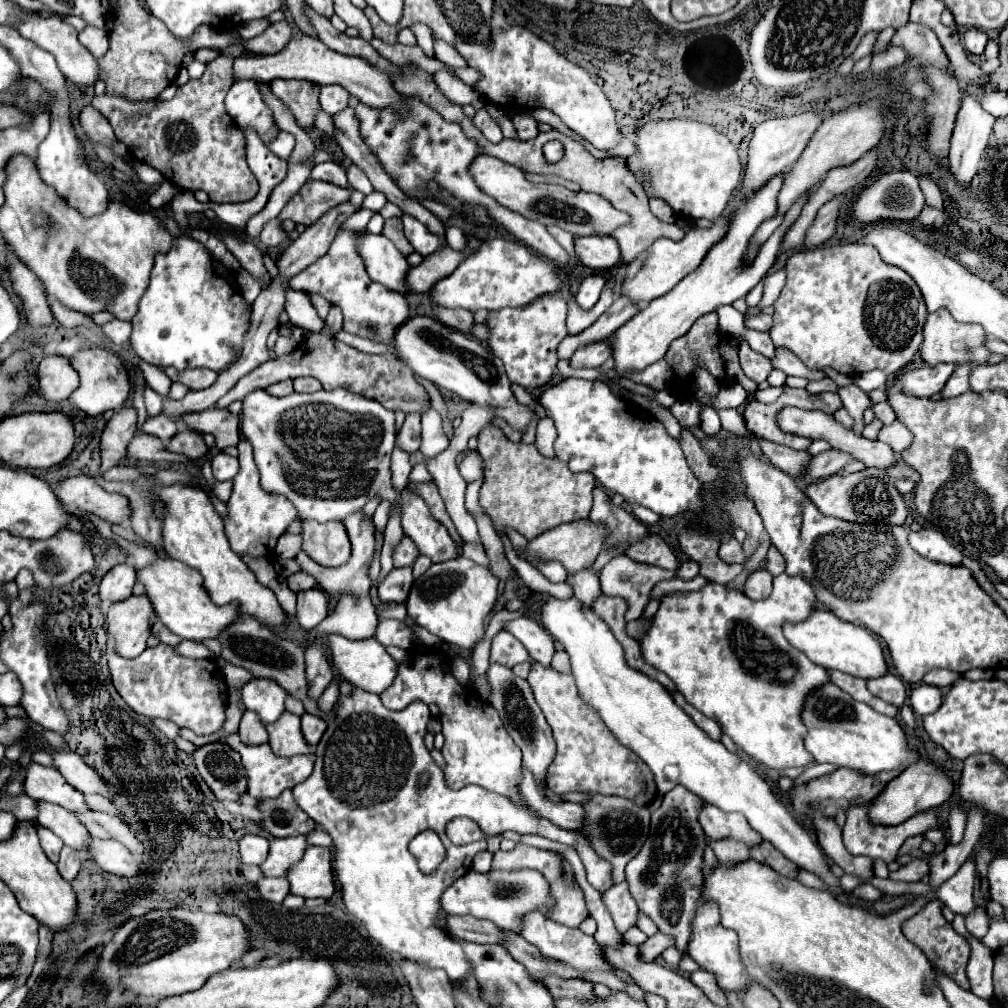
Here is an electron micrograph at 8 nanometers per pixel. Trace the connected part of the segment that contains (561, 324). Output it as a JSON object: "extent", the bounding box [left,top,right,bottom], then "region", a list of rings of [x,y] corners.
{"extent":[486,294,568,390],"region":[[[547,294],[536,300],[536,304],[528,304],[528,308],[504,308],[500,312],[490,312],[486,318],[488,326],[488,340],[492,354],[500,358],[506,366],[508,378],[526,388],[526,390],[540,390],[556,374],[556,348],[568,336],[566,330],[567,301],[560,295]]]}

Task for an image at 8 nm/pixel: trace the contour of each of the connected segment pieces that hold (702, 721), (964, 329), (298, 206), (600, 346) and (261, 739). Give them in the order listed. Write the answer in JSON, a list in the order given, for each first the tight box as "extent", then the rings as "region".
[{"extent":[692,712,722,740],"region":[[[694,712],[692,718],[694,718],[694,722],[696,722],[696,724],[698,724],[698,726],[708,734],[708,736],[712,736],[714,740],[720,740],[722,730],[720,730],[720,726],[718,726],[714,720],[710,720],[710,718],[706,718],[706,716],[698,714],[698,712]]]},{"extent":[920,308,990,366],"region":[[[942,308],[932,312],[932,314],[928,314],[928,318],[926,318],[920,356],[922,356],[924,364],[928,364],[928,366],[936,366],[938,362],[986,364],[990,352],[984,346],[984,338],[986,338],[986,334],[984,334],[984,330],[980,326],[958,322],[958,320],[952,318],[952,314],[947,309]]]},{"extent":[280,180,350,226],"region":[[[308,180],[300,192],[296,192],[280,212],[280,220],[292,220],[296,224],[310,226],[330,208],[350,198],[350,188],[338,188],[328,182]]]},{"extent":[570,342,612,368],"region":[[[594,342],[594,344],[578,348],[574,356],[570,358],[570,366],[572,368],[600,368],[610,358],[610,354],[612,350],[608,348],[606,342]]]},{"extent":[240,710,268,744],"region":[[[246,710],[240,722],[240,742],[242,744],[264,744],[268,742],[268,732],[266,728],[262,728],[262,722],[256,720],[256,714]]]}]

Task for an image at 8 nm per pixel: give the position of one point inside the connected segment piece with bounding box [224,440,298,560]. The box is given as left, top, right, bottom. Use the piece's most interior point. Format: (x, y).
(256, 519)

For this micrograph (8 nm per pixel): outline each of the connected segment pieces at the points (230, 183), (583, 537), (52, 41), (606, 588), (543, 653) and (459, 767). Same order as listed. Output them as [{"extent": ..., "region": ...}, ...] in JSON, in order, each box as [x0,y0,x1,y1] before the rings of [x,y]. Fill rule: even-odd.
[{"extent":[92,56,258,202],"region":[[[218,56],[210,64],[206,64],[206,72],[200,80],[188,80],[184,86],[180,86],[172,100],[168,102],[128,102],[120,96],[94,96],[92,106],[108,118],[108,122],[114,128],[114,134],[120,142],[124,142],[130,150],[130,154],[154,166],[164,174],[168,182],[178,186],[186,192],[204,190],[212,202],[246,202],[252,200],[258,192],[258,182],[254,174],[250,172],[246,164],[246,140],[242,130],[234,124],[234,120],[224,110],[224,98],[228,88],[232,86],[232,58]]]},{"extent":[518,520,606,576],"region":[[[578,520],[572,524],[560,524],[560,528],[552,528],[548,532],[544,532],[544,536],[538,536],[536,540],[528,542],[528,546],[518,552],[518,556],[526,562],[552,562],[558,560],[566,572],[572,576],[584,568],[590,568],[596,560],[596,556],[600,554],[600,550],[604,548],[604,538],[606,538],[606,530],[600,528],[602,524],[592,524],[590,520]]]},{"extent":[18,16,100,86],"region":[[[48,16],[48,18],[32,18],[32,20],[28,20],[26,24],[22,22],[20,26],[18,26],[18,32],[24,36],[24,38],[28,38],[28,40],[32,40],[36,46],[40,46],[42,50],[46,50],[46,52],[50,52],[54,58],[56,58],[56,62],[58,62],[58,68],[60,68],[60,72],[66,76],[66,80],[68,82],[72,82],[72,84],[82,84],[82,86],[92,86],[92,84],[96,84],[98,80],[100,80],[100,66],[98,66],[98,62],[96,62],[96,58],[90,54],[90,50],[86,48],[86,46],[82,46],[80,42],[78,42],[78,32],[70,26],[70,24],[66,24],[64,20],[60,20],[60,18],[56,18],[56,16]]]},{"extent":[600,556,674,620],"region":[[[628,556],[612,558],[600,572],[600,586],[602,592],[608,596],[620,596],[628,602],[628,612],[624,614],[626,620],[638,620],[644,608],[650,602],[652,588],[662,582],[674,578],[674,572],[638,564]]]},{"extent":[504,618,556,666],"region":[[[518,618],[518,620],[512,620],[504,626],[508,632],[512,632],[528,650],[530,658],[542,666],[550,666],[552,662],[552,656],[556,652],[556,646],[554,646],[554,640],[552,636],[532,618]]]},{"extent":[380,648,540,818],"region":[[[430,648],[410,650],[410,658],[404,664],[400,664],[398,676],[392,682],[392,686],[380,694],[382,704],[388,710],[402,710],[404,706],[416,700],[424,704],[436,704],[440,708],[440,722],[444,734],[444,746],[440,752],[446,760],[444,768],[446,784],[452,790],[460,790],[468,784],[478,784],[490,792],[512,798],[518,808],[540,818],[520,800],[518,786],[522,776],[522,752],[508,736],[498,712],[488,702],[484,702],[472,688],[460,686],[454,680],[450,666],[440,666],[444,662],[446,656],[438,650]],[[432,662],[438,662],[438,666],[432,666]]]}]

